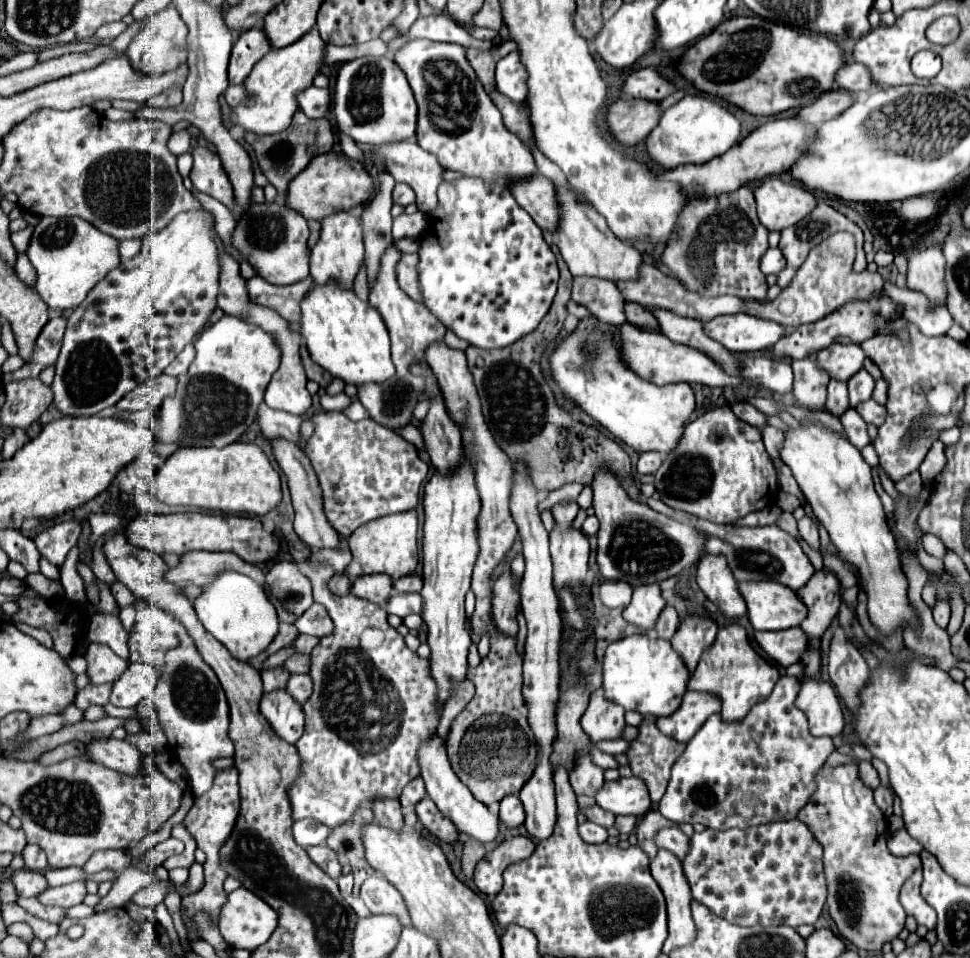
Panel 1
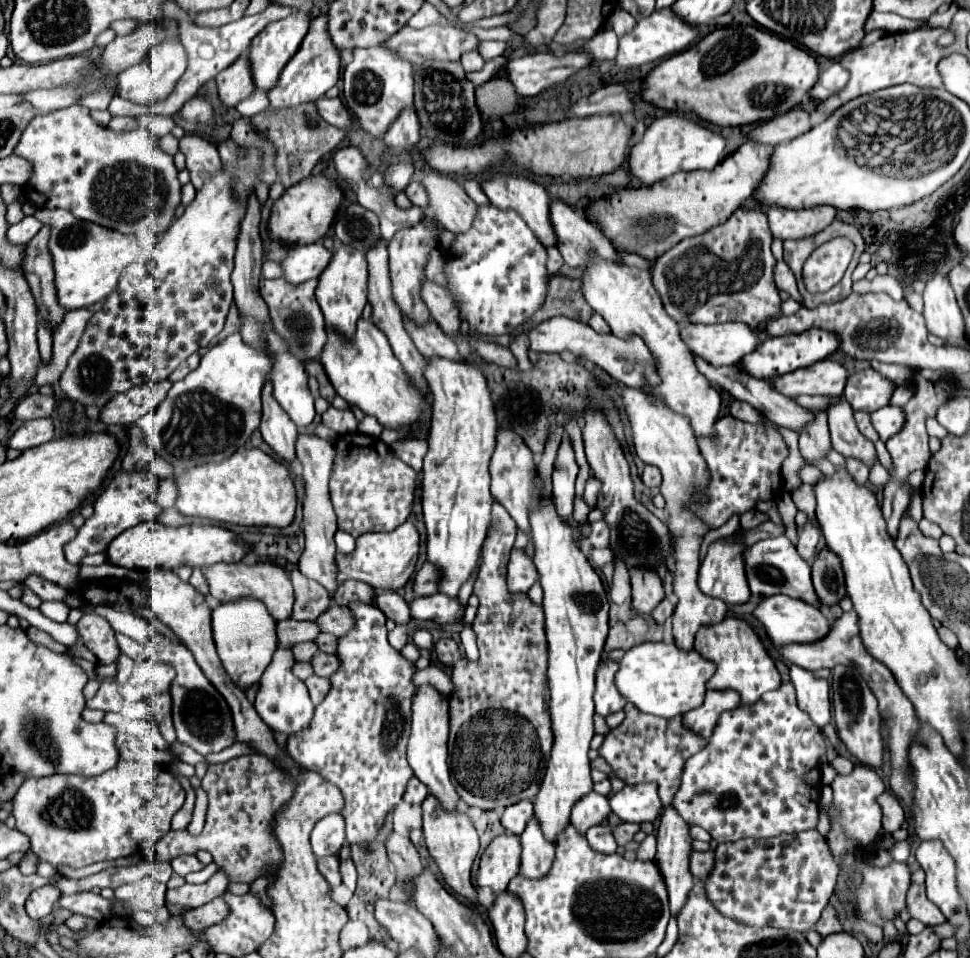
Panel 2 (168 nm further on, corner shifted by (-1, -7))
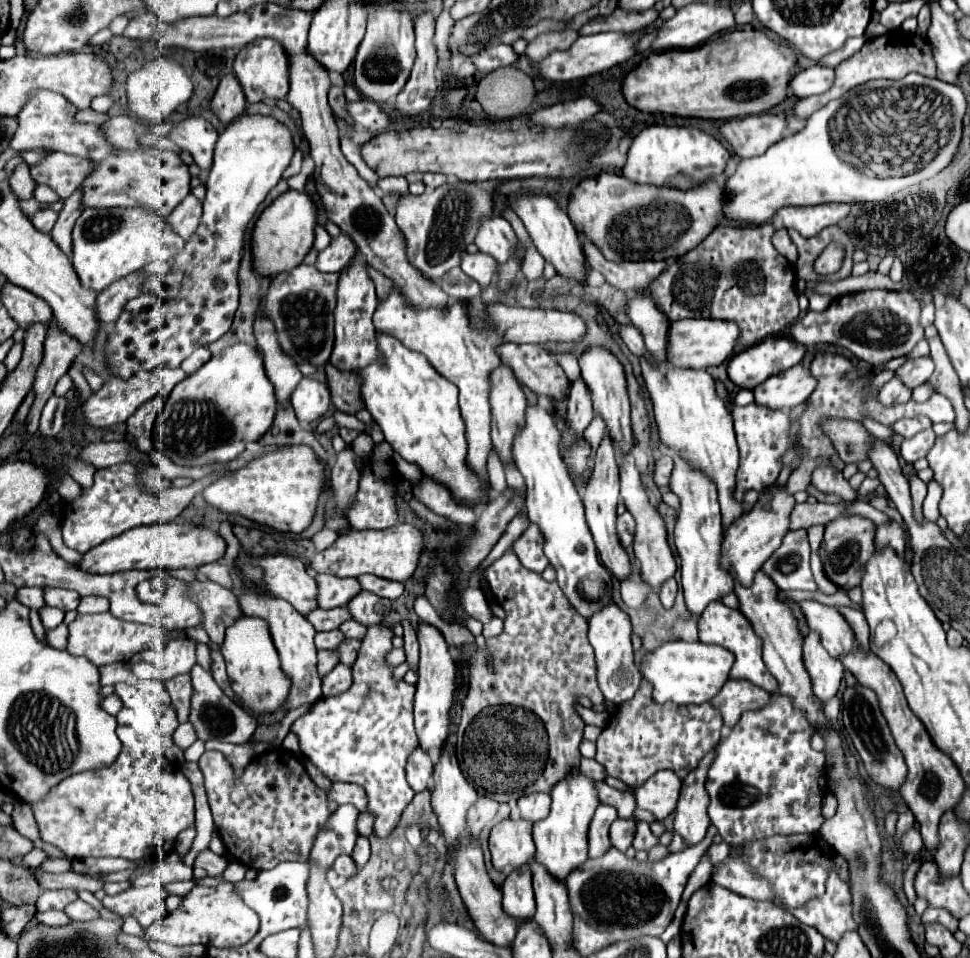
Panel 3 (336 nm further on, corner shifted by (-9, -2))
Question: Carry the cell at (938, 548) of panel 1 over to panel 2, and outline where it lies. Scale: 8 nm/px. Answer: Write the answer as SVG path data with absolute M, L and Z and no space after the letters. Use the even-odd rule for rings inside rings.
M925 518L919 522L919 530L925 534L925 536L929 536L929 538L933 538L933 540L939 540L941 536L943 536L943 532L941 532L941 528L937 526L937 524L931 524L931 522L927 522Z

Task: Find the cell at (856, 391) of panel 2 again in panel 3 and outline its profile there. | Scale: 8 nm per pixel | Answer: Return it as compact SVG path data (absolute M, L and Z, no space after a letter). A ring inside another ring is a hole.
M925 355L925 357L919 357L919 359L907 361L907 363L897 371L897 375L905 381L905 385L911 385L911 389L915 389L917 385L925 383L925 381L931 377L933 369L935 369L935 365L933 365L931 355Z

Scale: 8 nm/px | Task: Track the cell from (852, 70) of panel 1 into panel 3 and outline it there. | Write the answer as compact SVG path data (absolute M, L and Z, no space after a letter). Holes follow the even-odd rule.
M807 67L791 75L789 79L789 97L809 97L809 95L821 95L829 89L833 83L833 69L831 67Z

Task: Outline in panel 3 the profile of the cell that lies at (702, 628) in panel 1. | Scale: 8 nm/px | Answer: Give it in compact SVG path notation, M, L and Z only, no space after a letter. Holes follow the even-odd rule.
M659 445L659 449L663 455L671 455L675 461L669 487L681 499L681 509L675 523L675 547L681 557L681 585L685 591L687 609L693 615L701 615L709 601L717 601L719 597L733 591L733 581L729 573L721 567L723 527L717 489L705 475L701 475L701 471L691 469L681 455L673 453L673 449L665 449L665 445Z

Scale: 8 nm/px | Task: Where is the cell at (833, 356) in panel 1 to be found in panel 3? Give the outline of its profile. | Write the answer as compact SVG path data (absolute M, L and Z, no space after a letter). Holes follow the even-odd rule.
M795 365L757 385L753 389L753 403L769 409L789 411L791 407L803 403L809 397L809 393L813 393L813 389L815 379L809 377L809 371L803 365Z

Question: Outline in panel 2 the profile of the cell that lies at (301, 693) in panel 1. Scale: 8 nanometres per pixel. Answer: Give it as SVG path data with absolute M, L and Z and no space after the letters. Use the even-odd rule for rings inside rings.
M309 676L309 678L305 680L305 686L307 686L309 694L311 694L311 702L317 706L317 704L325 698L325 694L329 692L329 678Z

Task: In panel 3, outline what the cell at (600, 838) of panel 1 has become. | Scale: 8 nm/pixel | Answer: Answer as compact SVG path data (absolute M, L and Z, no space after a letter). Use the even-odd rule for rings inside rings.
M617 819L611 825L611 841L619 851L627 851L635 837L635 823L633 819Z

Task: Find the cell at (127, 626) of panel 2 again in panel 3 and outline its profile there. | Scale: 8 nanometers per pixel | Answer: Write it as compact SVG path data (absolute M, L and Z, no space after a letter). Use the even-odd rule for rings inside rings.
M82 597L77 607L78 614L93 615L109 611L109 600L105 597Z

